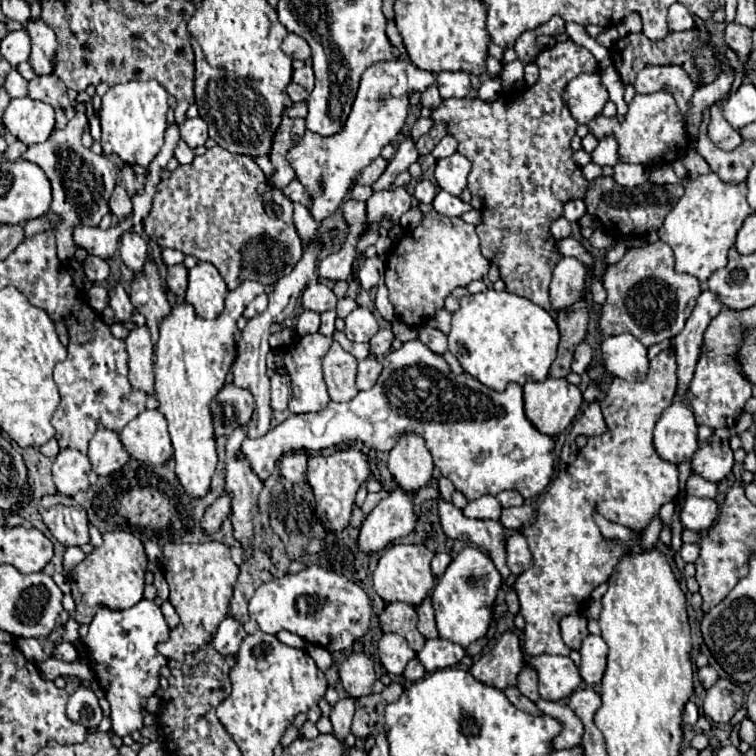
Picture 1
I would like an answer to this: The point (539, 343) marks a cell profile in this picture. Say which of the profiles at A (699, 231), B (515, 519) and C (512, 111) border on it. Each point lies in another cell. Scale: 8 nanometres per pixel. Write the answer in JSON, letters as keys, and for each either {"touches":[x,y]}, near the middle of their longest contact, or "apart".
{"A":"apart","B":"apart","C":{"touches":[528,300]}}

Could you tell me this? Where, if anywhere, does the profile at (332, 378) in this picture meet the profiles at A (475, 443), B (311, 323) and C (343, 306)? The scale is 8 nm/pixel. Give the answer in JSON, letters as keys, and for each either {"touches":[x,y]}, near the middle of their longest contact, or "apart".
{"A":{"touches":[347,400]},"B":"apart","C":"apart"}

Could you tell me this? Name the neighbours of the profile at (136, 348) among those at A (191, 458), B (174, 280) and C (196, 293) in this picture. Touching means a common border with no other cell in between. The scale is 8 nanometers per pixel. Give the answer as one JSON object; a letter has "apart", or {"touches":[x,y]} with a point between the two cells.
{"A":{"touches":[153,369]},"B":"apart","C":"apart"}

